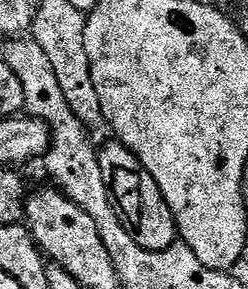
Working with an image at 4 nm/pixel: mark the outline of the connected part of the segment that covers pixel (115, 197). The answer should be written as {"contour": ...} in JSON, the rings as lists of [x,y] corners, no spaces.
{"contour":[[[110,139],[106,146],[98,149],[98,162],[104,175],[104,183],[108,187],[110,202],[118,210],[123,225],[130,230],[135,243],[152,250],[164,250],[175,245],[179,235],[174,213],[142,160],[121,141]]]}

